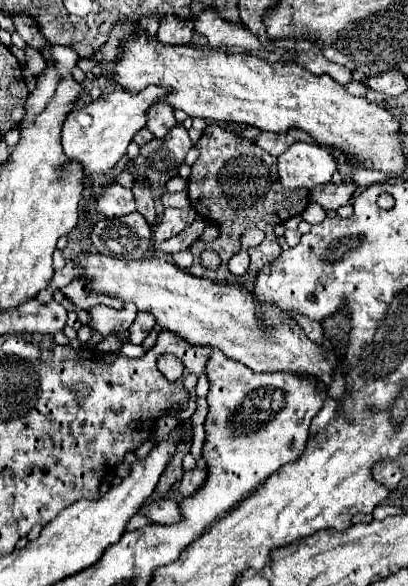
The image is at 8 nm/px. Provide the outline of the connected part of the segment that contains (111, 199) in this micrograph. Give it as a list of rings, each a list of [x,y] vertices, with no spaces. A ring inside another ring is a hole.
[[[109,184],[103,194],[97,200],[97,210],[105,214],[107,218],[119,218],[125,214],[135,212],[135,196],[129,188],[123,188],[121,184]]]

